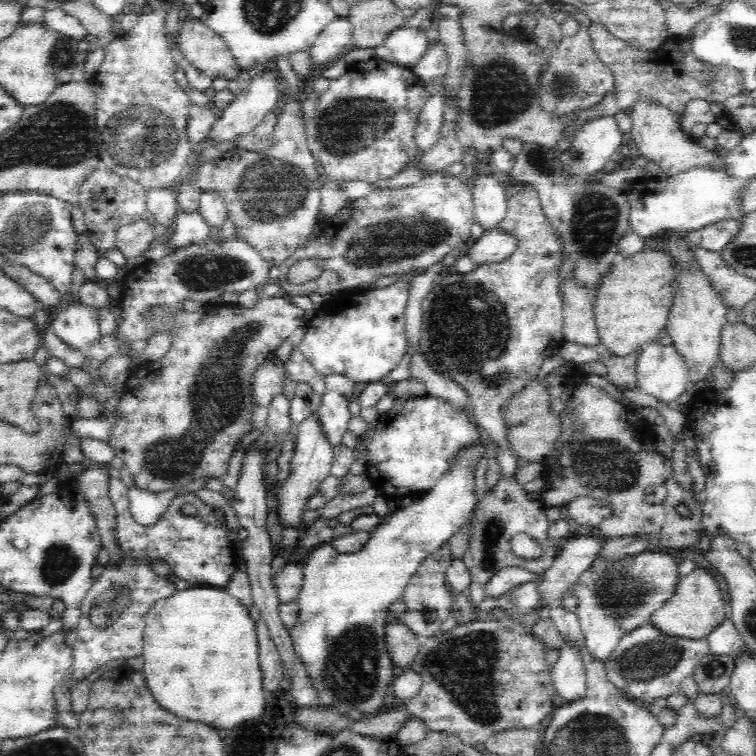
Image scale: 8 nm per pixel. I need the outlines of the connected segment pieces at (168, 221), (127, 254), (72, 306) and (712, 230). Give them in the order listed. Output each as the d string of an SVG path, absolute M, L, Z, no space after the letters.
M162 189L147 191L147 212L156 220L155 225L161 224L170 230L179 214L177 194L175 189Z
M145 218L120 226L115 232L115 248L131 264L143 261L155 238L155 226Z
M70 302L52 315L50 327L67 346L86 355L90 346L101 338L98 322L99 306Z
M723 219L701 230L690 232L686 238L690 245L699 246L706 251L721 253L724 247L736 238L740 228L742 228L742 221Z

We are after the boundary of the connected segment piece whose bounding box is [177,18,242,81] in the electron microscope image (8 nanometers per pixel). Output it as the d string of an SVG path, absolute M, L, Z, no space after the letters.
M201 19L182 21L177 39L184 61L211 79L224 77L231 81L242 72L222 37Z

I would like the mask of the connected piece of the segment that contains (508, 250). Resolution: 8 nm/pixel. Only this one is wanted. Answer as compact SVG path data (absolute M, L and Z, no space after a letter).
M504 230L486 231L466 254L476 266L491 265L507 260L517 249L518 240Z

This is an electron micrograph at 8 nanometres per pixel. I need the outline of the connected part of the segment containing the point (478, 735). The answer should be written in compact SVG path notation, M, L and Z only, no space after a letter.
M506 616L490 621L470 621L449 631L427 638L408 668L422 678L419 694L406 702L410 715L421 719L429 730L452 735L466 746L486 743L494 734L511 728L532 728L556 710L552 696L556 695L551 668L546 663L546 645L535 639L528 627L522 627L517 617Z

